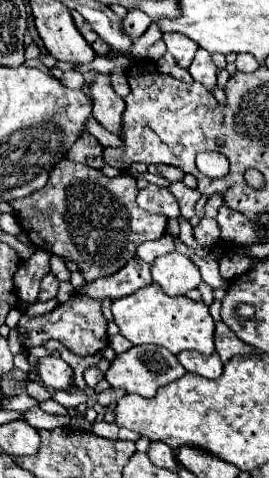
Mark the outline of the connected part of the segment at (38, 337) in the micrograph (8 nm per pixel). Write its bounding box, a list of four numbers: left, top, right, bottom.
[17,293,109,357]

